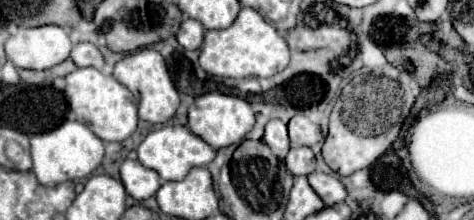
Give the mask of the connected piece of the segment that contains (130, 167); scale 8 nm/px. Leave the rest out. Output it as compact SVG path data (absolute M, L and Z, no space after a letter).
M125 160L121 164L119 172L121 172L121 182L123 182L127 194L133 196L135 200L151 198L161 186L159 174L155 170L143 168L139 164L139 160Z

